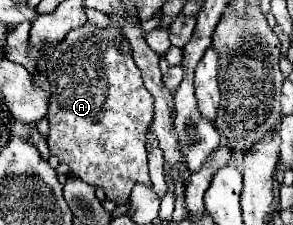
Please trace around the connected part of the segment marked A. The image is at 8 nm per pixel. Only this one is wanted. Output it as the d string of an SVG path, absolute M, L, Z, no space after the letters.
M87 21L83 27L69 31L47 55L45 71L51 85L49 103L49 151L59 157L59 163L69 165L71 173L85 179L93 187L101 187L107 199L125 203L135 183L149 185L145 133L153 119L153 97L145 89L141 71L129 53L121 53L123 37L115 27L95 27Z

